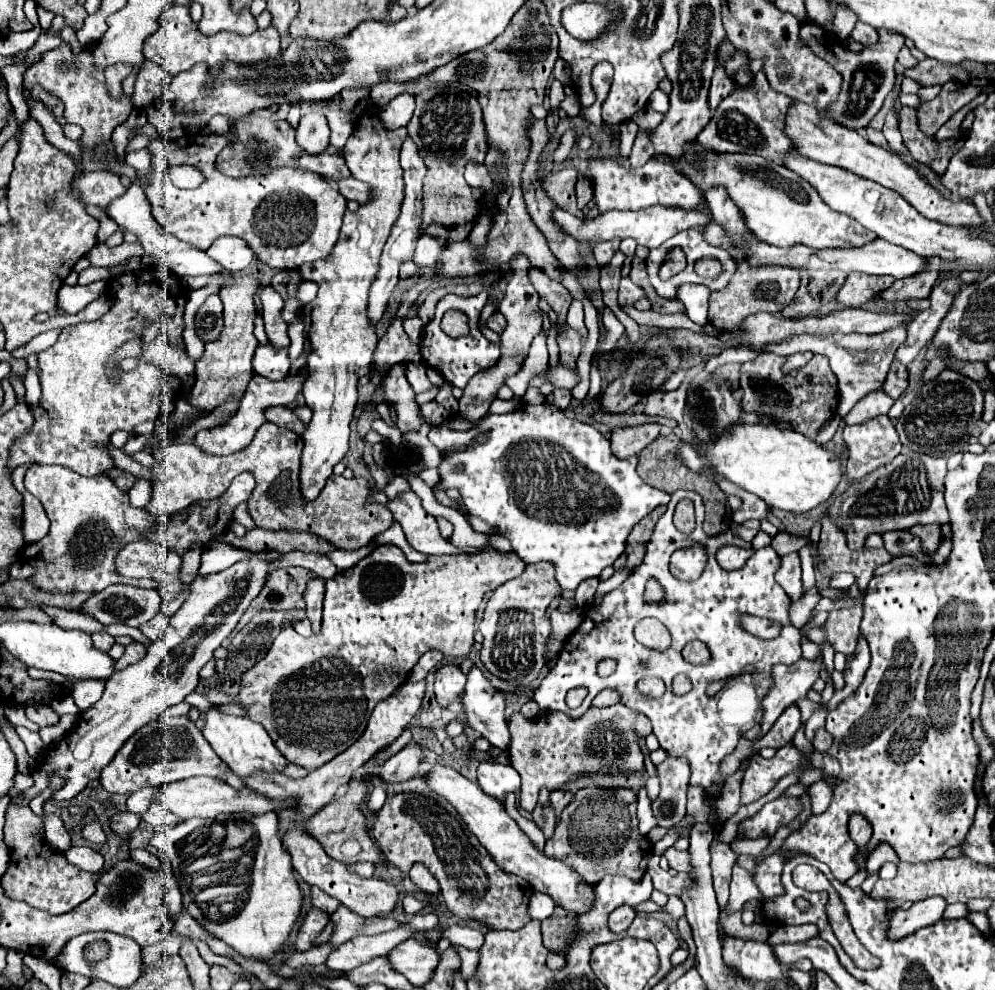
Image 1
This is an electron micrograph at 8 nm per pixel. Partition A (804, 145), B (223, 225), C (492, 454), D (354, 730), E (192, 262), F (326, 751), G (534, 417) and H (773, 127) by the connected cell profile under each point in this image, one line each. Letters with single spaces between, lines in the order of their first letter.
A
B
C G
D F
E
H

